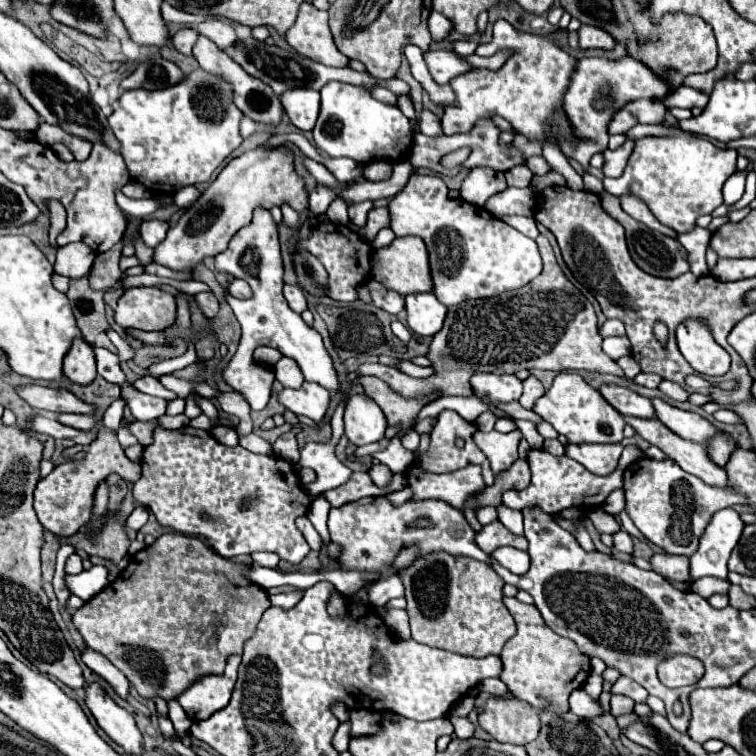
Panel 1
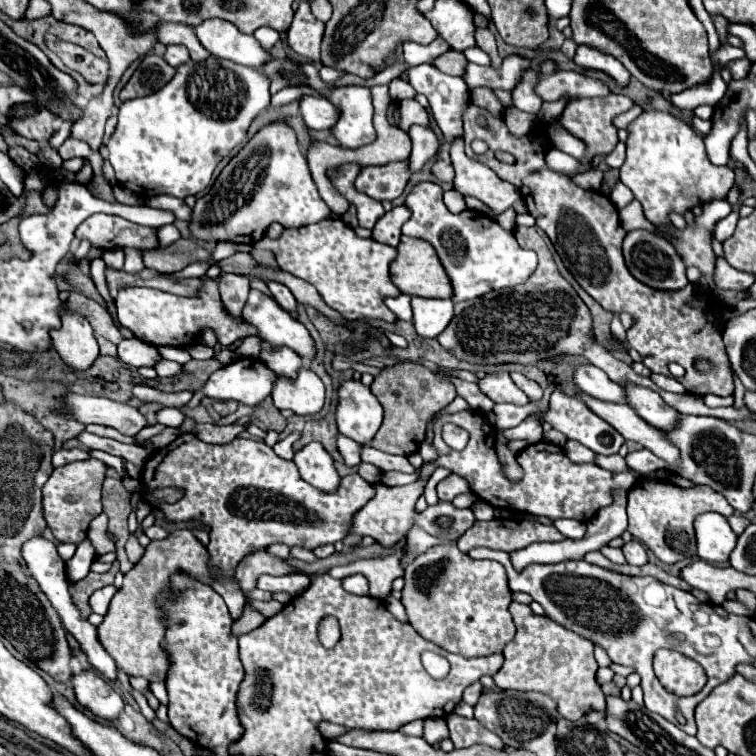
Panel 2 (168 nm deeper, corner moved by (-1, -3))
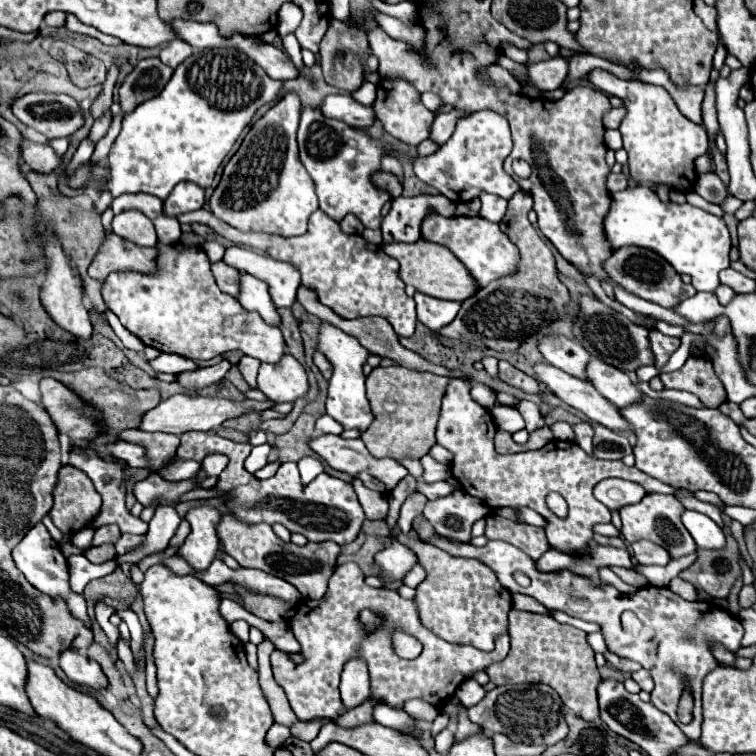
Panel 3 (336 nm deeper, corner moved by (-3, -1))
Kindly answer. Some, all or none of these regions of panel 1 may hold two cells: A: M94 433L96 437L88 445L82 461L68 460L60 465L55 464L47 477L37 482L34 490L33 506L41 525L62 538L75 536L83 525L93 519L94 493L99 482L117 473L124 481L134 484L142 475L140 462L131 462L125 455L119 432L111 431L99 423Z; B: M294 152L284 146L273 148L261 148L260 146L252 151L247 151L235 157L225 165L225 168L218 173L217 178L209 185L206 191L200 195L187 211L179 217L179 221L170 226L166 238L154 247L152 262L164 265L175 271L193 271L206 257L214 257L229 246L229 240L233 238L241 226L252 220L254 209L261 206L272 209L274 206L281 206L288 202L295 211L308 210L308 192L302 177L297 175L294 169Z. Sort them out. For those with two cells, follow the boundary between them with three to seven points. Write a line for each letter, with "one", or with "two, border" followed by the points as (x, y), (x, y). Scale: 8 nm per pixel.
A: one
B: one

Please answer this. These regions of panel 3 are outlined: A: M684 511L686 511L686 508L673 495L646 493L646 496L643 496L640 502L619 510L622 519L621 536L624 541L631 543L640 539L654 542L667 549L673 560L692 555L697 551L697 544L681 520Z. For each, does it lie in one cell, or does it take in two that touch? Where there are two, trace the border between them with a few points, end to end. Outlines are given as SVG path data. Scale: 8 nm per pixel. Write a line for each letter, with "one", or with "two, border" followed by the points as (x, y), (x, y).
A: one

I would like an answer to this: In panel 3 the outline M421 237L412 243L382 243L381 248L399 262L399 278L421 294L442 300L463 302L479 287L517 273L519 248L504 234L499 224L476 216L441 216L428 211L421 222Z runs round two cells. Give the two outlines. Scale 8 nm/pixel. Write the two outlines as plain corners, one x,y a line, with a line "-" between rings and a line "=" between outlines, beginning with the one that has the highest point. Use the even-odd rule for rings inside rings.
428,211
420,229
421,238
448,248
462,262
478,287
488,286
493,281
517,273
521,262
519,248
502,232
499,224
489,222
479,214
447,217
436,211
=
421,238
412,243
390,243
381,246
388,256
399,262
399,278
410,284
421,294
442,300
463,302
479,290
475,280
462,262
448,248

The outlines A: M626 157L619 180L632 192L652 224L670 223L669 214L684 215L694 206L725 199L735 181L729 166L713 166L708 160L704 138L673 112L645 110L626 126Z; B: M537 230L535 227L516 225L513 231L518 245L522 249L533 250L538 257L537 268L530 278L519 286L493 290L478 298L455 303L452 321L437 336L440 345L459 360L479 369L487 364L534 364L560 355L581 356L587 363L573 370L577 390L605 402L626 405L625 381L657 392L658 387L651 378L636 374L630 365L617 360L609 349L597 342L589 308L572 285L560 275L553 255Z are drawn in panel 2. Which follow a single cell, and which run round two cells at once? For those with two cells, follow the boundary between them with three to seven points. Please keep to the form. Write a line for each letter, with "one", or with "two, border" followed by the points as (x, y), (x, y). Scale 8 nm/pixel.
A: one
B: two, border (587, 363), (596, 365), (610, 378), (622, 385)

